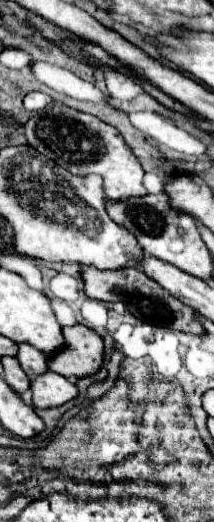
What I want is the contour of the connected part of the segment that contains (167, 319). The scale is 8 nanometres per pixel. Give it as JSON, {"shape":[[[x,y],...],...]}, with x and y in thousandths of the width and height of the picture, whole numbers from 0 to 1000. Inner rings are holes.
{"shape":[[[388,510],[388,536],[397,536],[397,563],[416,571],[593,582],[593,594],[631,609],[650,609],[687,621],[752,625],[752,628],[808,628],[818,617],[846,617],[846,621],[921,617],[921,602],[902,590],[836,579],[771,552],[752,552],[715,533],[696,533],[678,521],[659,521],[640,513],[621,513],[621,517],[435,517],[416,510]]]}

